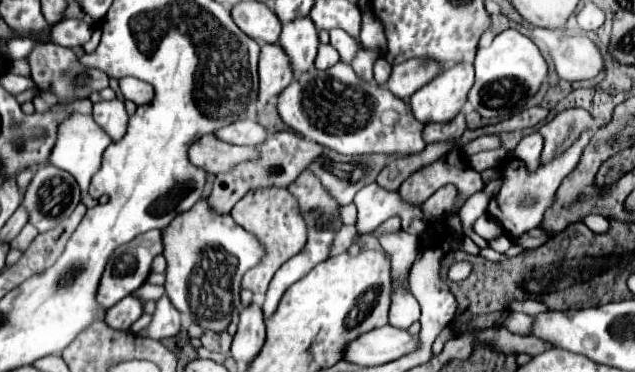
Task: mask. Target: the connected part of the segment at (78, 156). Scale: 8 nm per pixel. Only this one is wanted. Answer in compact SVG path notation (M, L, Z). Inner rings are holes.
M74 113L74 115L66 117L66 121L60 123L56 135L58 137L56 137L56 143L54 143L52 153L50 153L50 163L56 165L58 169L68 171L78 181L82 193L88 193L90 179L100 169L102 153L112 143L110 137L106 137L106 133L94 123L92 115L82 115L82 113Z

